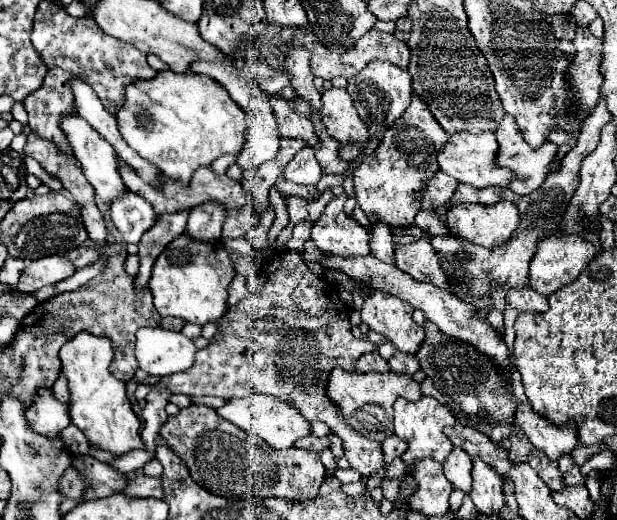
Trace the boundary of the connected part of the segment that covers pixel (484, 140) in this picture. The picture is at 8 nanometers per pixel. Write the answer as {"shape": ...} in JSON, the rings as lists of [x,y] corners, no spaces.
{"shape":[[[482,131],[478,135],[460,133],[460,135],[450,137],[446,147],[440,149],[438,165],[446,175],[458,179],[460,183],[468,183],[468,185],[478,187],[478,189],[498,187],[500,191],[506,191],[510,187],[510,183],[516,179],[516,175],[512,175],[510,169],[498,169],[496,153],[498,153],[498,141],[496,141],[492,131]]]}

